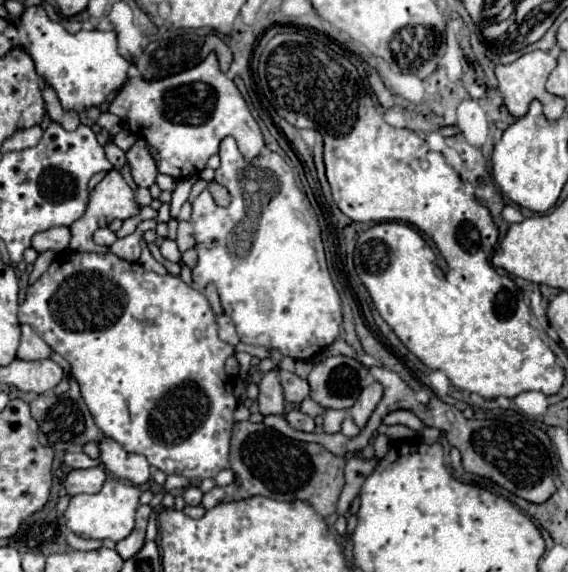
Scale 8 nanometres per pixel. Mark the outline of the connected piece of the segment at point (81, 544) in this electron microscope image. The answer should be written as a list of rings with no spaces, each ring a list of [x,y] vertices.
[[[68,533],[68,535],[66,535],[66,541],[68,541],[68,545],[76,551],[92,551],[102,546],[102,541],[100,540],[92,541],[84,539],[84,537],[78,537],[78,535],[74,535],[74,533]]]

